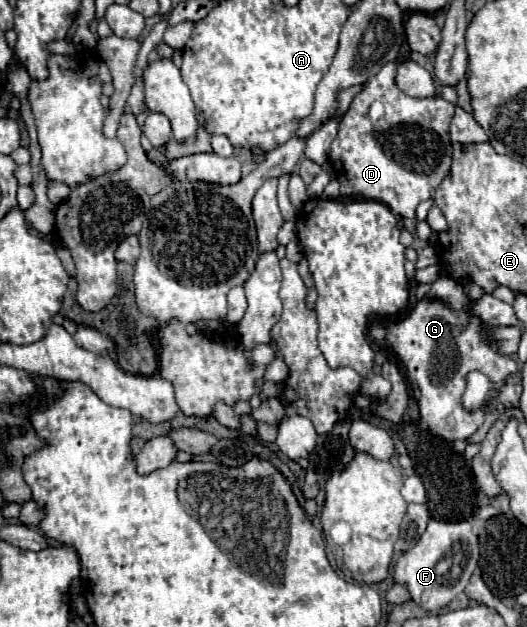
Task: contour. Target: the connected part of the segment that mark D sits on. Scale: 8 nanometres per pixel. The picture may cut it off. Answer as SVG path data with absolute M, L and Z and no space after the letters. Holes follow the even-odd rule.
M389 62L369 78L361 92L353 98L349 110L343 114L339 132L331 142L329 160L341 184L341 196L353 200L377 200L391 208L393 214L401 218L415 218L415 208L419 202L427 200L431 192L439 186L451 166L451 142L449 142L449 124L453 120L455 106L443 96L433 98L411 98L403 94L395 84L395 64ZM379 100L385 106L385 116L377 122L369 120L371 102Z

